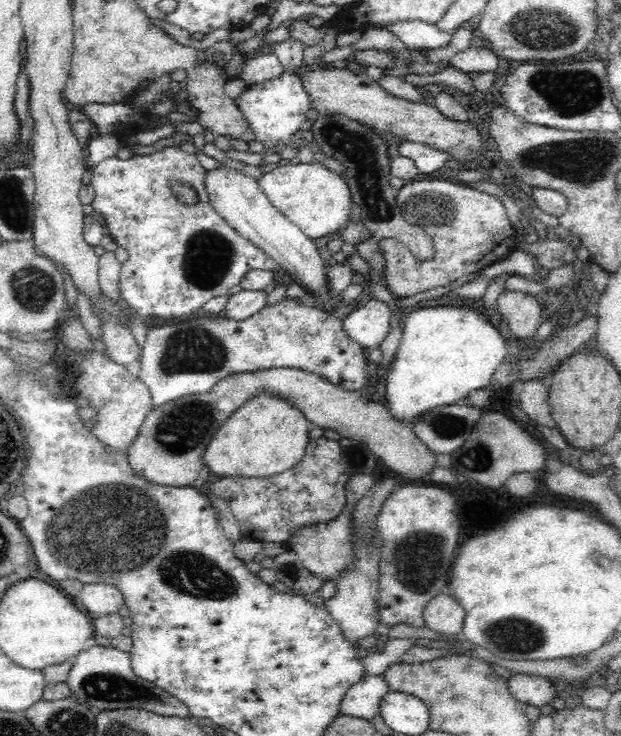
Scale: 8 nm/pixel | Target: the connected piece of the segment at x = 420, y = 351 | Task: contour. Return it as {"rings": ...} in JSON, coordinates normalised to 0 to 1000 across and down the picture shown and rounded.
{"rings":[[[680,413],[652,435],[646,462],[622,507],[618,552],[638,572],[667,577],[702,554],[742,549],[760,530],[792,522],[789,514],[805,492],[813,489],[816,473],[810,458],[773,425],[760,420],[694,418],[689,413]]]}

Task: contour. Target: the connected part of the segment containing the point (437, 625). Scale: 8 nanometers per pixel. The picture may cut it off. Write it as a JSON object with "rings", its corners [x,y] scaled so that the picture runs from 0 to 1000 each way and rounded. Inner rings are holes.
{"rings":[[[715,803],[683,825],[681,851],[700,860],[733,863],[742,857],[747,833],[744,823]]]}

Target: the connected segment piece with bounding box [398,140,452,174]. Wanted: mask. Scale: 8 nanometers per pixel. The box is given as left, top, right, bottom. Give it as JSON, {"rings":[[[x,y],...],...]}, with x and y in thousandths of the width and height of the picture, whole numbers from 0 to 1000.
{"rings":[[[643,190],[641,209],[665,217],[671,231],[680,236],[705,232],[715,224],[728,227],[725,215],[718,208],[659,190]]]}

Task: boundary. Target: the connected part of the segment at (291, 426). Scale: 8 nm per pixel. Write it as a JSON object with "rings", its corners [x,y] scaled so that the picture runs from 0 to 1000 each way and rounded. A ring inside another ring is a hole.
{"rings":[[[419,535],[382,556],[345,590],[327,614],[329,639],[341,643],[340,652],[451,645],[481,630],[498,601],[496,572],[477,553],[444,535]]]}

